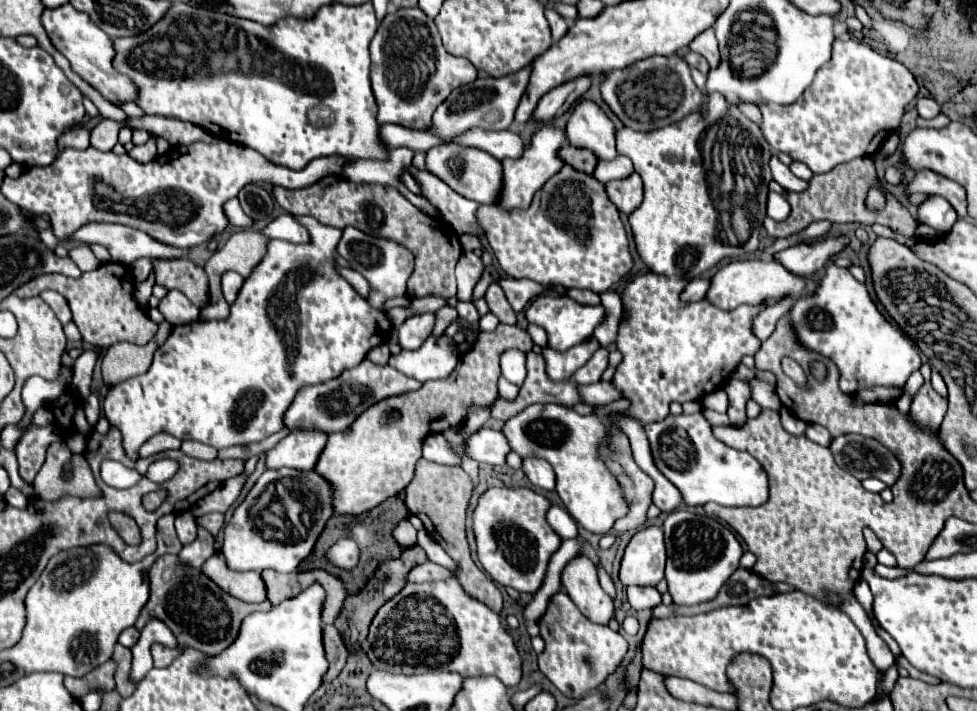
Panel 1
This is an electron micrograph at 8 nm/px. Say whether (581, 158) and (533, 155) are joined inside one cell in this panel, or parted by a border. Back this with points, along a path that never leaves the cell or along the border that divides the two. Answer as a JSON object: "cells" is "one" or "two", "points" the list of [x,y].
{"cells":"two","points":[[565,164],[564,159],[560,156],[559,151],[561,151],[561,149],[565,145],[569,145]]}

